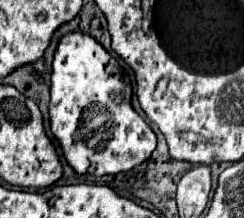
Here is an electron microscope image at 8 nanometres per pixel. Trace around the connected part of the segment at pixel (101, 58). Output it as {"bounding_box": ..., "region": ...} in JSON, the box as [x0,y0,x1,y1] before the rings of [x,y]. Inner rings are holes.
{"bounding_box":[49,30,157,174],"region":[[[73,30],[57,44],[51,72],[51,100],[49,100],[49,126],[59,140],[67,164],[77,174],[119,174],[145,162],[155,150],[157,138],[151,126],[131,106],[131,80],[121,70],[119,62],[87,32]]]}

